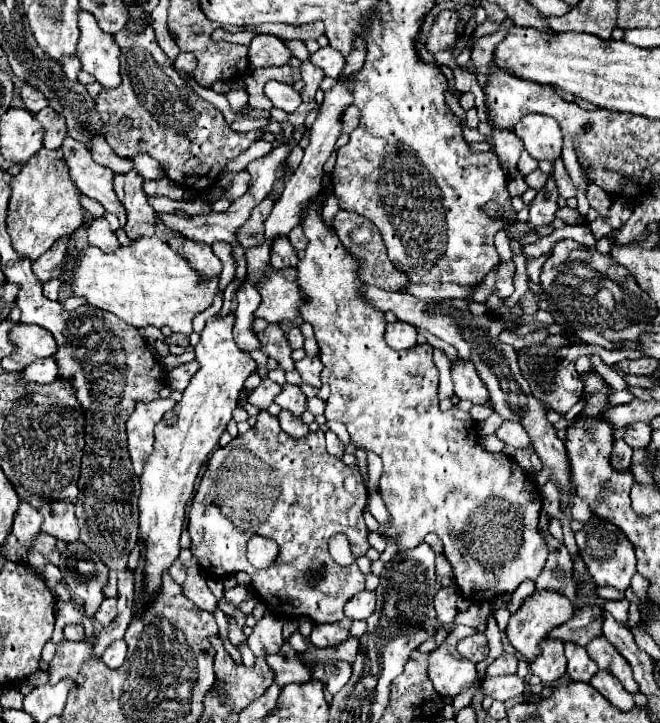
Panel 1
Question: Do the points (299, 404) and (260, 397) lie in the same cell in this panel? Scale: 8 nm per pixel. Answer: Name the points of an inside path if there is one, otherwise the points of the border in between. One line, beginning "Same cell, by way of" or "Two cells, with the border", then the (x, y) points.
Two cells, with the border (275, 402), (275, 397), (281, 392), (282, 386)

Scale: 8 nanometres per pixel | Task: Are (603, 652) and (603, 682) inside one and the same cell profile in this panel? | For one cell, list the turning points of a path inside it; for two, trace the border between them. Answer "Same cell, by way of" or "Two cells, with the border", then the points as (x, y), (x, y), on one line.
Two cells, with the border (598, 670), (608, 671), (611, 675), (613, 675), (613, 677), (616, 677), (621, 682), (621, 685), (625, 688), (625, 691), (631, 694)

